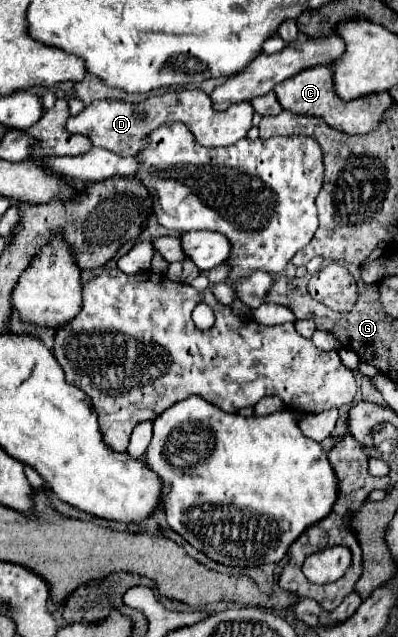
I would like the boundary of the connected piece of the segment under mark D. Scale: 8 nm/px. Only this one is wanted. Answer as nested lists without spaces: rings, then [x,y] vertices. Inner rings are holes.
[[[179,90],[167,92],[161,96],[151,96],[145,102],[129,104],[119,100],[99,100],[85,106],[85,110],[67,120],[67,130],[71,134],[83,134],[91,138],[95,148],[109,150],[117,156],[135,156],[147,142],[147,136],[165,126],[167,122],[183,122],[197,138],[201,146],[221,148],[231,146],[247,136],[251,130],[253,108],[249,102],[237,102],[229,106],[225,112],[217,112],[211,108],[211,98],[203,90]]]

